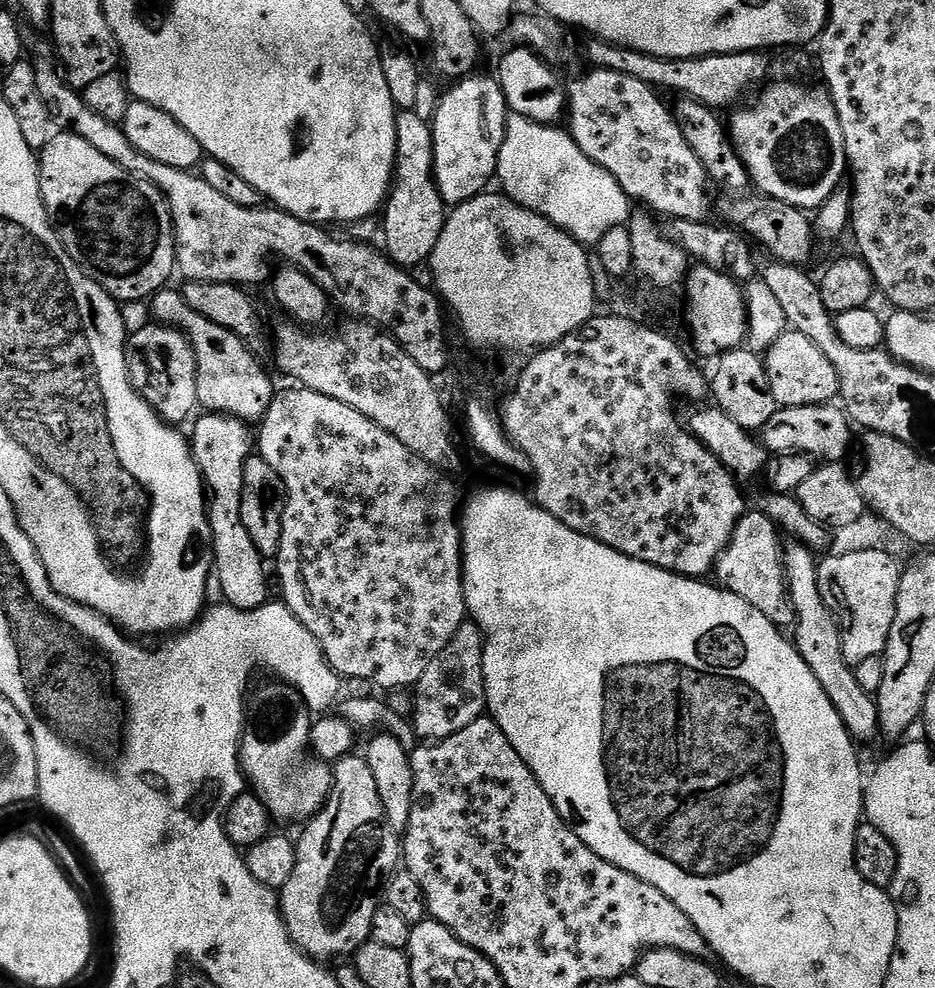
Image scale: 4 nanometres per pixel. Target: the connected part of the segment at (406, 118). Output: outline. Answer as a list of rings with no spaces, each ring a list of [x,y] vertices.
[[[414,108],[401,109],[396,117],[396,171],[393,186],[385,201],[385,253],[403,268],[415,268],[431,257],[447,220],[448,205],[434,178],[434,142],[431,123]]]

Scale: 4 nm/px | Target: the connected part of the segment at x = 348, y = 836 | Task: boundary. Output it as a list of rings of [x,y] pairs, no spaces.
[[[349,754],[340,757],[331,765],[332,769],[332,789],[328,792],[328,800],[324,803],[324,807],[311,817],[303,825],[304,833],[298,836],[296,845],[296,865],[294,866],[294,874],[290,874],[290,882],[286,882],[286,886],[279,889],[278,899],[280,901],[280,913],[284,916],[284,924],[288,927],[294,943],[303,950],[306,956],[312,957],[317,962],[328,962],[324,960],[336,960],[348,958],[355,954],[359,948],[365,944],[372,935],[372,927],[374,926],[374,914],[378,907],[378,897],[382,892],[382,885],[389,879],[394,872],[397,871],[398,865],[402,860],[402,840],[395,830],[390,826],[390,822],[386,822],[386,810],[382,810],[382,798],[378,798],[378,786],[374,783],[374,773],[370,771],[370,766],[365,762],[363,755]]]

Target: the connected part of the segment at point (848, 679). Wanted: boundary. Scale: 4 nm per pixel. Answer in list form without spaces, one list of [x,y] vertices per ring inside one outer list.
[[[792,542],[789,545],[784,548],[784,577],[788,580],[789,601],[796,612],[796,649],[806,666],[810,666],[814,678],[818,678],[822,690],[826,690],[826,698],[830,698],[834,710],[838,710],[838,718],[842,718],[853,741],[872,740],[880,732],[880,709],[875,695],[858,686],[855,667],[848,664],[842,654],[842,638],[836,619],[818,590],[817,557],[812,557],[815,556],[813,549],[802,543]]]

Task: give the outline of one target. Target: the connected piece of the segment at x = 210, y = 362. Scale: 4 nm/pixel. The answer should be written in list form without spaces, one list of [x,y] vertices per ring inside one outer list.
[[[172,286],[165,287],[150,300],[153,317],[165,326],[180,329],[196,355],[196,373],[198,374],[198,404],[201,409],[221,416],[233,416],[245,422],[259,422],[270,410],[274,395],[272,380],[260,360],[251,352],[249,345],[238,334],[210,322],[202,314],[190,310],[183,295]]]

